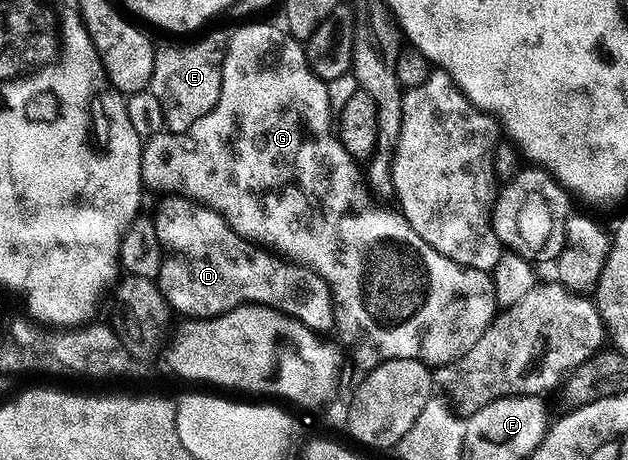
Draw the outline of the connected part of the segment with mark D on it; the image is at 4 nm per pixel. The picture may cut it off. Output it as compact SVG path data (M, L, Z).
M174 195L159 201L161 203L156 207L154 218L160 248L164 250L164 260L158 282L165 301L177 316L188 315L189 320L212 319L230 309L241 307L244 303L261 303L302 321L302 325L317 333L333 330L336 308L332 306L332 291L326 281L322 281L322 277L302 265L291 263L288 259L248 242L234 233L234 229L230 229L228 222L214 213L214 209L203 207L193 199Z

